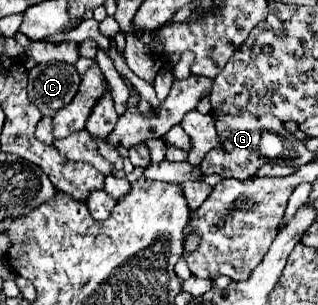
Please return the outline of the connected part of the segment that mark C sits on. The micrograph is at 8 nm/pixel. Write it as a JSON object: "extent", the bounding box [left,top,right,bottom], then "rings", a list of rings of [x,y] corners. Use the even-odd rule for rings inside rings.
{"extent":[29,62,79,116],"rings":[[[47,62],[47,64],[37,64],[33,70],[29,70],[29,100],[45,114],[45,116],[55,116],[57,110],[65,108],[73,96],[79,90],[79,74],[75,66],[67,66],[65,62]]]}

